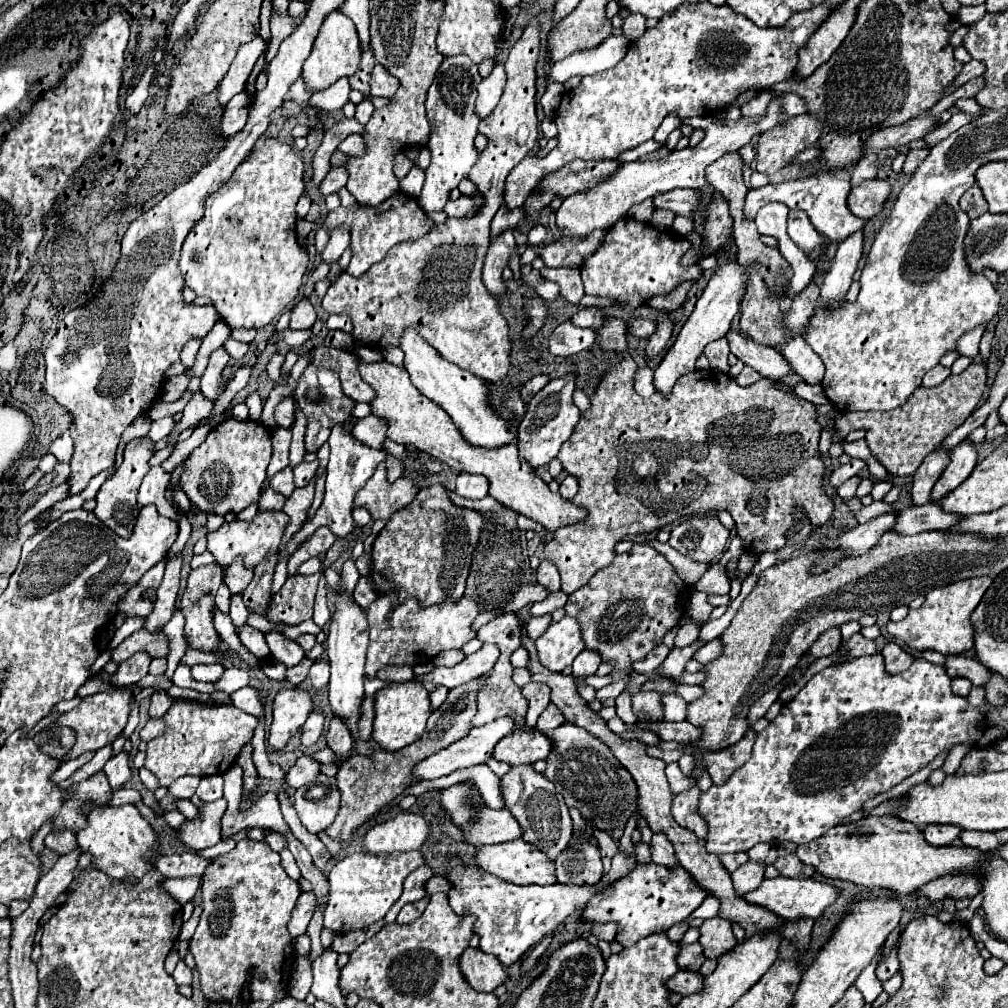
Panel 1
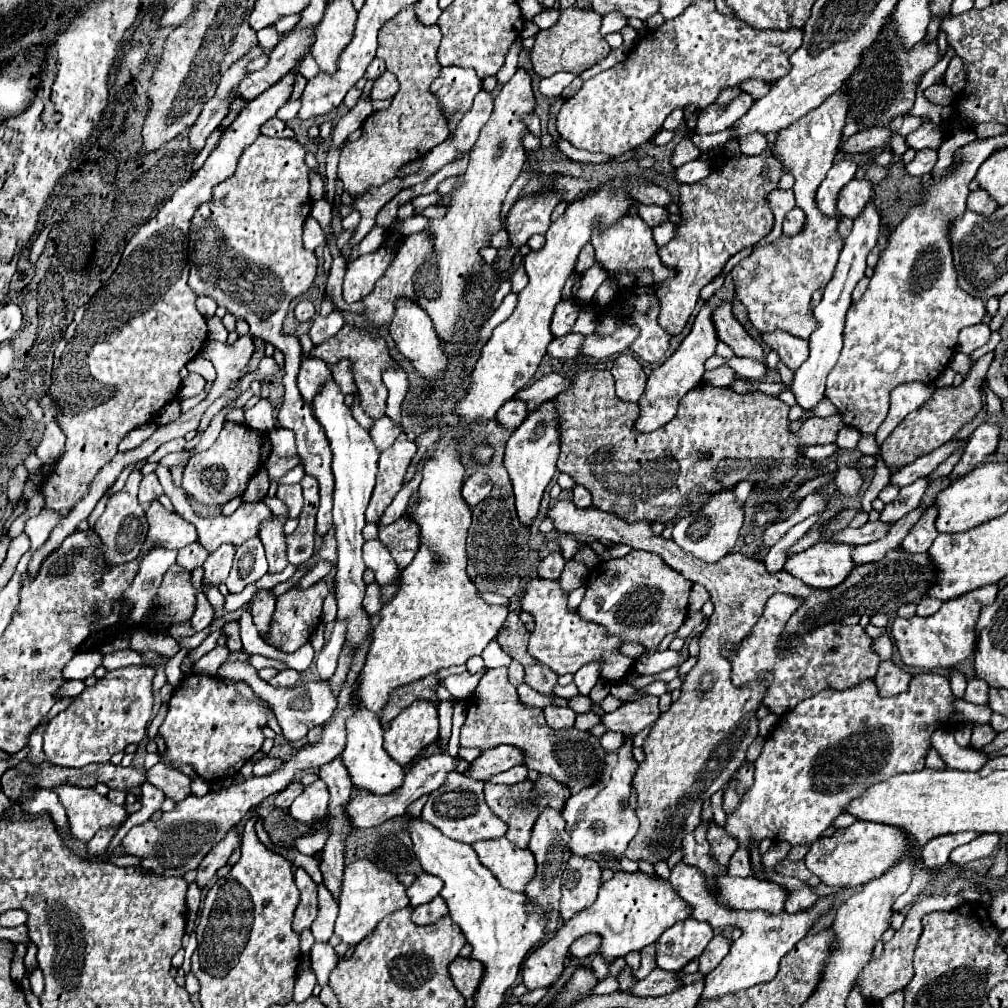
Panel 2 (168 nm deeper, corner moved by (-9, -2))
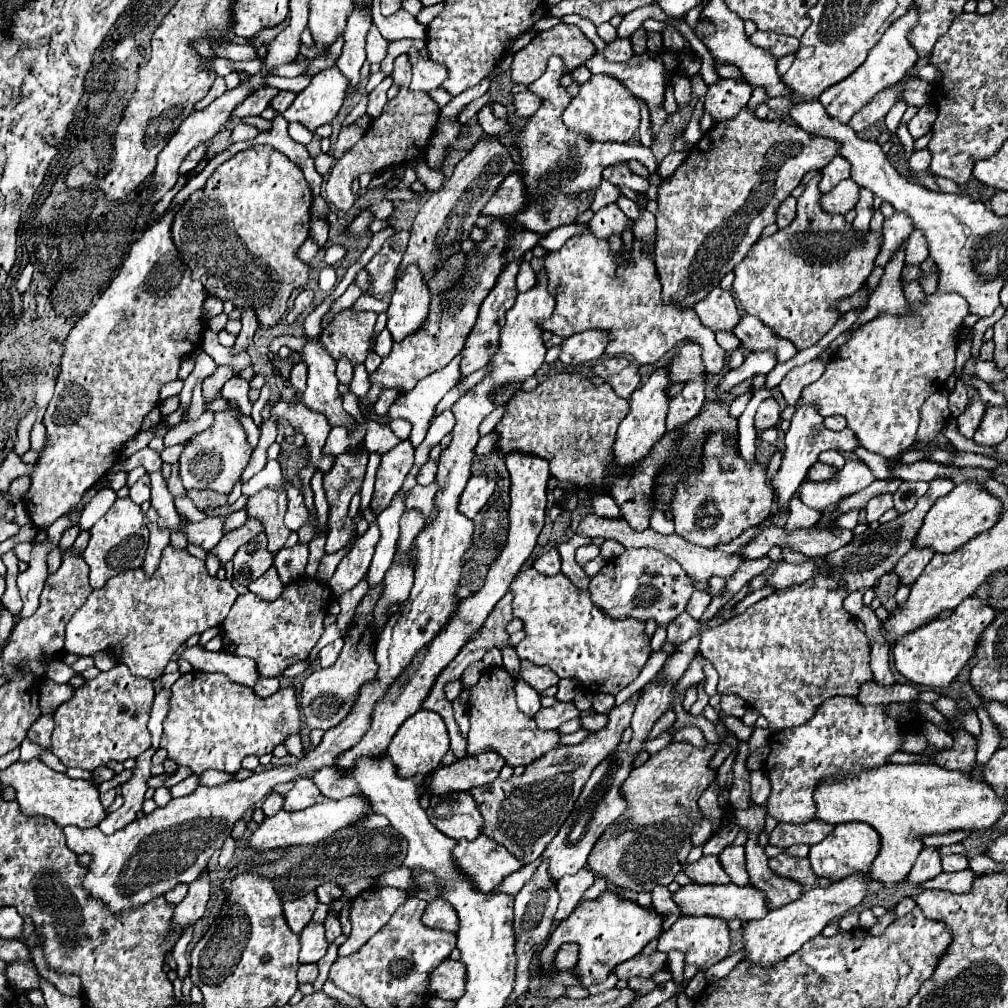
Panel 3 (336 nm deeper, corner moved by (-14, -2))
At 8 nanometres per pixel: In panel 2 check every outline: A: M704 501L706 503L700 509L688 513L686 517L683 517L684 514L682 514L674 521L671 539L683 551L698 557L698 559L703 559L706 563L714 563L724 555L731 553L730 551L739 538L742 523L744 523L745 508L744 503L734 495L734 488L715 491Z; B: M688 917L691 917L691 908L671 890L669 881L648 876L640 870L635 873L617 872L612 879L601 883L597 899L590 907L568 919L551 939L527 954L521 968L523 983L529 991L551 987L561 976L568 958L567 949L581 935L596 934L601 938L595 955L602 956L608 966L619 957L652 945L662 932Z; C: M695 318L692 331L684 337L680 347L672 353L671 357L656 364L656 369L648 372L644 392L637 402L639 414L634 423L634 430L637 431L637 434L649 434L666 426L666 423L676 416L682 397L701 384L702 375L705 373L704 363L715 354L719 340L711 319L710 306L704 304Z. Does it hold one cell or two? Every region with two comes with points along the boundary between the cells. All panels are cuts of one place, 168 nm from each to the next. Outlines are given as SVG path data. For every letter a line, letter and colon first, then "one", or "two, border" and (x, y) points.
A: one
B: one
C: one

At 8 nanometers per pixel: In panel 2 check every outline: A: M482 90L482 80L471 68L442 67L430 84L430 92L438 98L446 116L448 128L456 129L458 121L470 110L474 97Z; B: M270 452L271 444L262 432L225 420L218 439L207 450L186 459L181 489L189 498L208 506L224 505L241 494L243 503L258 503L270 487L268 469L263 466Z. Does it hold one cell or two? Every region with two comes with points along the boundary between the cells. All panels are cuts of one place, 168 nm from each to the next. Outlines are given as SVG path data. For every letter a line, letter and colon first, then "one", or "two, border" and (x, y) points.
A: one
B: two, border (262, 463), (249, 479), (243, 491), (244, 493)

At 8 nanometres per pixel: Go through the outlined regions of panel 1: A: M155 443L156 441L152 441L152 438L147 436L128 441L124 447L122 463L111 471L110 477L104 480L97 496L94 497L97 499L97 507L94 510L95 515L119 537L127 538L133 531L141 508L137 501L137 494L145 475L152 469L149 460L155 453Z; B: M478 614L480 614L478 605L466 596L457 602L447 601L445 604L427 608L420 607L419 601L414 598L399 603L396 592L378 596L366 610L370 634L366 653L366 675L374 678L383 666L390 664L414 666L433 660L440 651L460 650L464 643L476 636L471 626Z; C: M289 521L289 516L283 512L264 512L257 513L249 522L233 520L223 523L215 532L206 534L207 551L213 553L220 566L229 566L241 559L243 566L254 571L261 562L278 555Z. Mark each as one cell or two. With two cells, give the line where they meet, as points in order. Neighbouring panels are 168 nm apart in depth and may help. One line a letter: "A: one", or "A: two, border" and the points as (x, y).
A: one
B: one
C: one

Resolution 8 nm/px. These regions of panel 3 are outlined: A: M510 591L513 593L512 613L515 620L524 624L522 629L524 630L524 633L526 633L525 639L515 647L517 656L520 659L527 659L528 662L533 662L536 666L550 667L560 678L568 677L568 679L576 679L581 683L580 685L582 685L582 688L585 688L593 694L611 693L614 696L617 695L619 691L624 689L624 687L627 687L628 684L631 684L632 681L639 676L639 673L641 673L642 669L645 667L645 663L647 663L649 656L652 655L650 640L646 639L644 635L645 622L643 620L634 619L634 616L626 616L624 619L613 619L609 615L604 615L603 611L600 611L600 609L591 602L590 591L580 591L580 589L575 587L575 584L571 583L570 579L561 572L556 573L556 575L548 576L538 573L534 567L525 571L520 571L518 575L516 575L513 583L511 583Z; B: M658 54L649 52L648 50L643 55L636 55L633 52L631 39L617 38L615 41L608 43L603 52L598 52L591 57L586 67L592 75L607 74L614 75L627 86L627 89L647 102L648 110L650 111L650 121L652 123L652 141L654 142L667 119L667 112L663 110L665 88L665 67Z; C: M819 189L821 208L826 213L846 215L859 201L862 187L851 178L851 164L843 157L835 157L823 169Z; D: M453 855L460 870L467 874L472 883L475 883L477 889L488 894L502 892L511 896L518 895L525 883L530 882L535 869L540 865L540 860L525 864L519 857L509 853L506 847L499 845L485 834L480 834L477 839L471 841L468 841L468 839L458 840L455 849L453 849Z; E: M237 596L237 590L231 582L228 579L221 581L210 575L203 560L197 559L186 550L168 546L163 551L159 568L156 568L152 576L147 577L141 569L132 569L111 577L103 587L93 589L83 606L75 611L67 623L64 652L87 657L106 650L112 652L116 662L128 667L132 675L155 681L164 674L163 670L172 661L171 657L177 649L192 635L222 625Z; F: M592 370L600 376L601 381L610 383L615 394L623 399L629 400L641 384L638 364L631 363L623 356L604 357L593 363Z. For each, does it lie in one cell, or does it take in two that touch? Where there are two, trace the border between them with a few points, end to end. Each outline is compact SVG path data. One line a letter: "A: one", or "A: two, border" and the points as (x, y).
A: one
B: two, border (603, 52), (602, 55), (611, 62), (625, 62), (635, 54)
C: two, border (850, 178), (847, 177), (841, 180), (830, 191), (822, 194)
D: two, border (525, 864), (520, 869), (509, 874), (494, 891)
E: one
F: one

